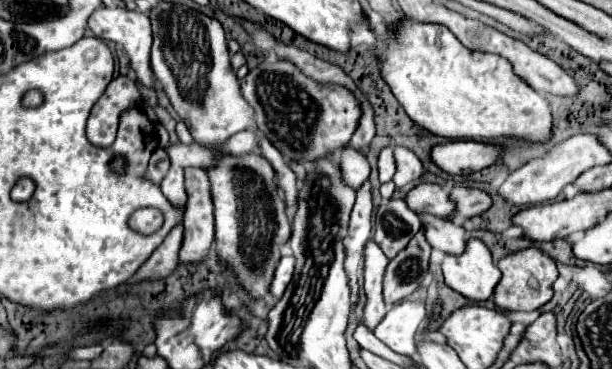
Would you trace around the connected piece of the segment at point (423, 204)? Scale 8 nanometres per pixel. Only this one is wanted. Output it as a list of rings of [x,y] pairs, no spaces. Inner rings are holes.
[[[433,183],[415,185],[411,191],[405,193],[403,201],[411,211],[417,211],[419,215],[431,213],[435,217],[447,217],[455,211],[455,205],[449,199],[449,193]]]

